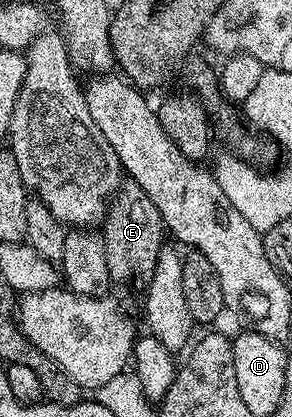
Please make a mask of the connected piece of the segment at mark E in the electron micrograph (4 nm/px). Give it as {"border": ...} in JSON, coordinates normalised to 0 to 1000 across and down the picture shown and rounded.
{"border":[[[462,439],[414,451],[404,470],[380,484],[349,540],[356,600],[363,602],[363,640],[373,676],[438,683],[476,664],[517,667],[534,624],[551,597],[565,595],[568,552],[562,528],[548,520],[541,496],[493,470]]]}

